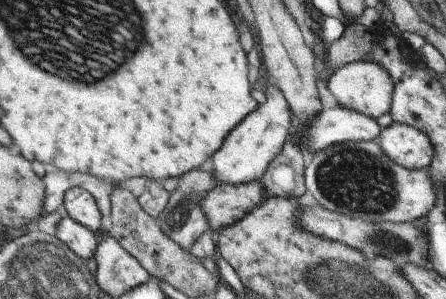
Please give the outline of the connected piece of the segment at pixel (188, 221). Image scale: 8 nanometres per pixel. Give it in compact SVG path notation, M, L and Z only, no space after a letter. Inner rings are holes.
M204 164L202 167L197 167L197 169L189 169L187 173L183 173L179 177L178 186L170 193L165 209L157 216L157 225L163 231L163 235L171 237L181 249L189 251L189 247L196 237L207 231L209 225L207 225L207 219L205 219L203 211L199 209L199 201L207 191L211 191L216 185L217 181L211 175L210 166L207 168Z

